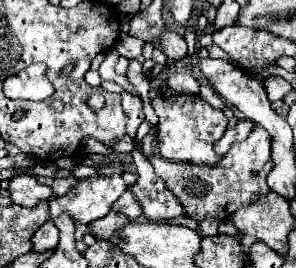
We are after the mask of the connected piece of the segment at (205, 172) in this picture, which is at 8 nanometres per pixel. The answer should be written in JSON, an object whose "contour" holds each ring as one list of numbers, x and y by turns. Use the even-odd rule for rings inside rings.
{"contour":[[255,126,255,130,249,134,245,142,233,144,227,156,213,166,171,162,163,160,159,154,149,156,149,162,153,164,157,176,165,180,167,188,185,206,187,216,195,218,201,224,201,236,215,236,219,222,227,220,233,212,253,204,255,200,259,200,259,196,269,192,267,172,273,168,271,138,261,126]]}

